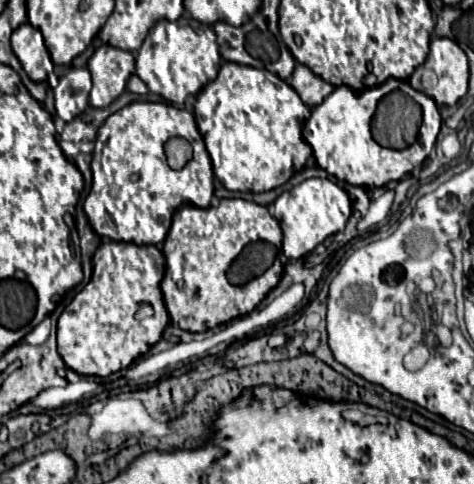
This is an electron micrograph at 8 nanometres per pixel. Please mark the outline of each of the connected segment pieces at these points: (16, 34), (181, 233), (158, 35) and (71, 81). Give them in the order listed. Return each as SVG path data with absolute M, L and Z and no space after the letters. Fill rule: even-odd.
M23 23L17 31L13 31L11 45L29 79L35 83L45 81L47 75L53 71L53 63L43 43L41 31L31 27L29 23Z
M224 198L217 207L205 209L185 205L177 211L163 243L165 279L161 281L161 291L171 323L185 331L201 333L235 317L249 315L267 297L267 293L277 287L282 277L283 264L276 259L277 247L265 243L282 242L282 237L280 224L267 207L241 198ZM237 253L241 255L237 257Z
M187 15L177 21L159 21L137 51L137 75L149 91L161 95L173 105L181 105L189 95L199 93L217 77L222 58L215 41L215 31Z
M73 67L67 75L59 79L55 87L55 109L63 121L71 121L85 111L89 105L91 75L87 69Z

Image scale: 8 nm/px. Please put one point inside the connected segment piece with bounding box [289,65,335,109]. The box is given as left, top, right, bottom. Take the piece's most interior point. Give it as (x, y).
(312, 89)

